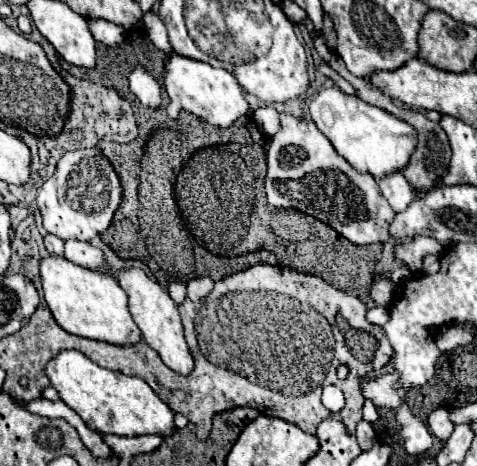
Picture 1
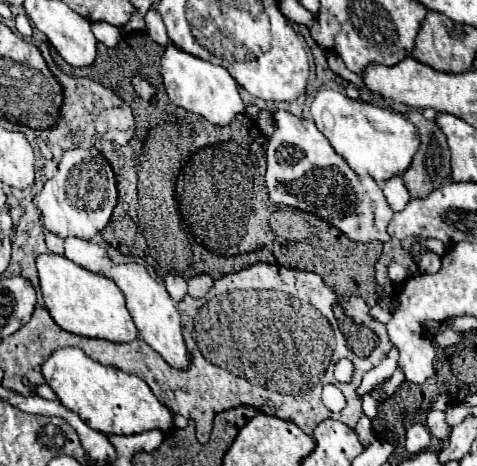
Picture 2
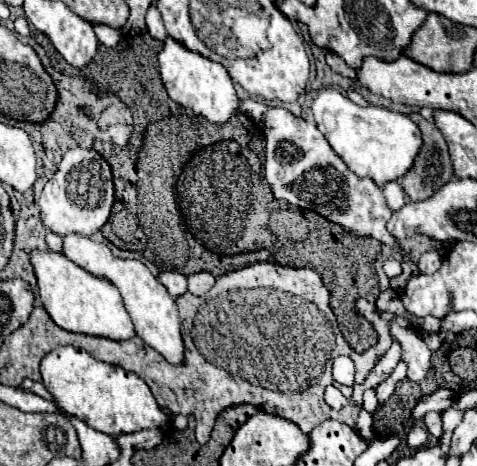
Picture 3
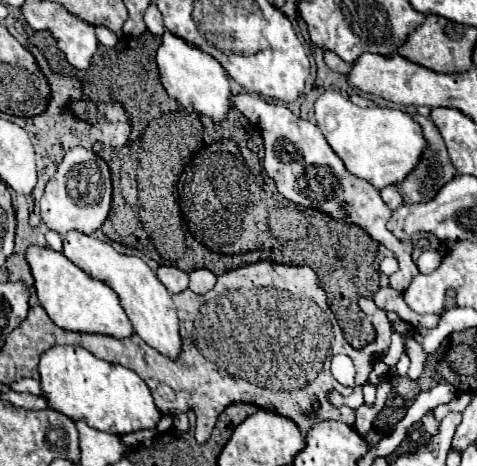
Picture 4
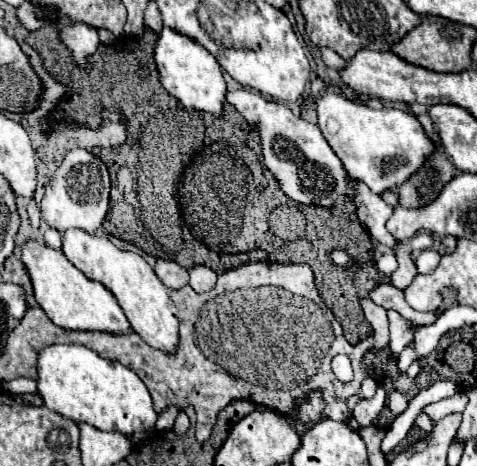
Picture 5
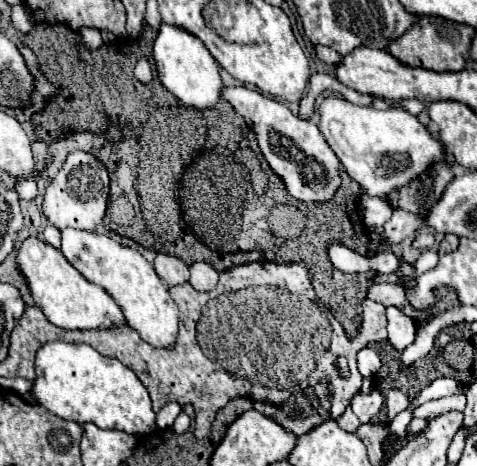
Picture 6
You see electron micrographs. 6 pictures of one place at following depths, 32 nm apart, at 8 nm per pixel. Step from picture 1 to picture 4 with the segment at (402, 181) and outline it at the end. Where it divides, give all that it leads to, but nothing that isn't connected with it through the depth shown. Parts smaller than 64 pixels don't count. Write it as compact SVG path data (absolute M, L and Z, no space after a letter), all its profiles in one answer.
M388 186L388 188L384 188L380 194L382 194L382 200L384 200L392 210L396 210L398 206L402 206L402 196L400 196L400 192L398 192L396 186Z

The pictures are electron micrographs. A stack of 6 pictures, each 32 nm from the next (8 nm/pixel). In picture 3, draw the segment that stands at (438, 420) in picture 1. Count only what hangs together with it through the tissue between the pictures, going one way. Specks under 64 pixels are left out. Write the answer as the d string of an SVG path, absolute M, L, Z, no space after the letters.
M428 412L426 418L424 418L424 424L426 424L426 430L432 434L432 436L440 436L442 432L442 420L436 412Z

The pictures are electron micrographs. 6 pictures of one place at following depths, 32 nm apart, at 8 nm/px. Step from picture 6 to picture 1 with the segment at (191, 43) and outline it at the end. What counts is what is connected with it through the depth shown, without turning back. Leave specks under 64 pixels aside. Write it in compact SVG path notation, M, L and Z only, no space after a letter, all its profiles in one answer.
M174 50L166 56L164 86L170 96L170 102L178 104L186 112L192 112L194 116L206 120L212 126L228 128L236 118L250 114L250 106L242 96L244 94L242 86L230 72L226 72L224 68L214 68L206 62L176 54Z

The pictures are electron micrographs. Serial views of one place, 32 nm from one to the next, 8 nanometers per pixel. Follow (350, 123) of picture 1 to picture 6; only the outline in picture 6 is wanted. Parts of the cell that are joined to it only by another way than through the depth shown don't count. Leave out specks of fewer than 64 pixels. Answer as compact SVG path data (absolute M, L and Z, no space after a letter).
M328 96L320 106L318 128L348 176L360 184L366 196L392 196L408 182L422 176L430 166L450 158L446 144L404 108L376 110L372 106L356 106L344 98Z

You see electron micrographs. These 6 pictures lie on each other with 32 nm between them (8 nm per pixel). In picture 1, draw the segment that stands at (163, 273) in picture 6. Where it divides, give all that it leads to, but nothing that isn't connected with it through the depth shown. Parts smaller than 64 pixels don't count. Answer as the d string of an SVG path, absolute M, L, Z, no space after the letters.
M170 280L168 282L168 294L176 304L182 304L186 298L186 284L182 280Z

